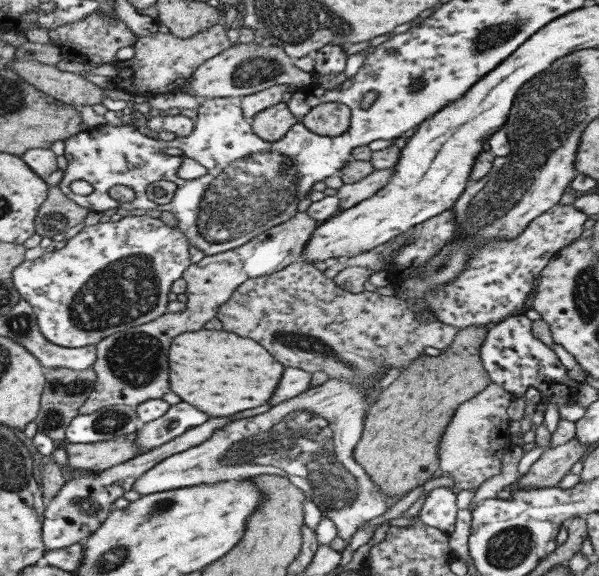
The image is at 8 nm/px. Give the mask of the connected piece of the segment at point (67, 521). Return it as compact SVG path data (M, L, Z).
M211 418L200 426L188 429L170 442L157 446L158 448L149 453L142 453L107 470L96 471L92 476L65 479L59 492L45 502L42 523L42 543L45 550L67 548L72 544L83 542L106 520L111 503L121 497L123 492L127 492L137 477L142 476L161 460L203 443L214 434L214 431L227 427L231 422L229 418Z

